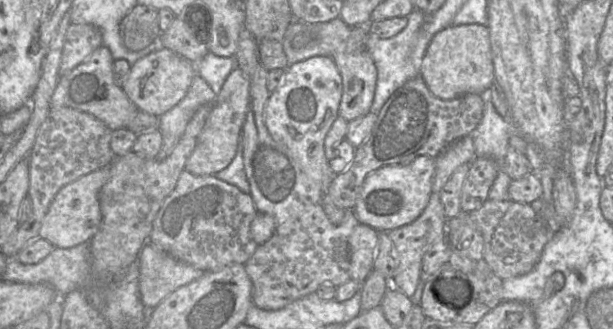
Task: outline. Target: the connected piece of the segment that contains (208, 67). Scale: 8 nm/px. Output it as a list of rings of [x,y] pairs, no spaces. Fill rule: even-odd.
[[[206,54],[199,62],[191,62],[196,74],[203,78],[215,94],[219,93],[228,75],[236,68],[234,57]]]

